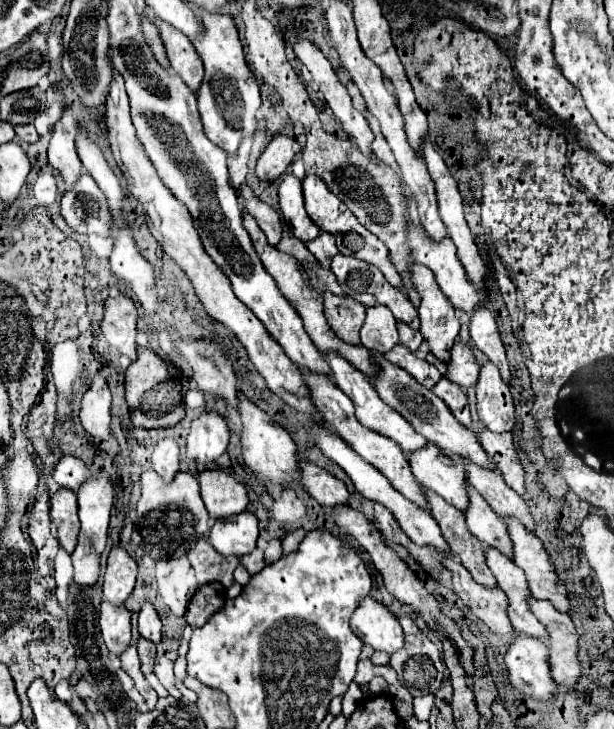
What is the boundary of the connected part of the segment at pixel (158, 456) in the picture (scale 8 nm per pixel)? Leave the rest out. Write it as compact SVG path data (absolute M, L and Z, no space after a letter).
M162 439L154 453L152 453L152 469L162 475L162 479L166 483L170 483L174 479L174 475L178 473L178 463L180 463L180 451L174 439Z

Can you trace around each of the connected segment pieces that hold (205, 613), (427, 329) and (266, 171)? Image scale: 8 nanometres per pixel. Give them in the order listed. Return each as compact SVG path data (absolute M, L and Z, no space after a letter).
M220 583L202 585L192 597L186 613L186 621L192 627L202 627L226 601L226 589Z
M410 263L410 273L412 273L412 283L416 287L416 291L422 297L422 303L418 307L418 317L420 317L420 331L426 339L426 343L430 345L430 351L438 357L448 361L450 359L450 349L456 343L456 337L460 333L460 321L456 317L456 309L454 305L448 301L448 297L442 293L442 289L436 283L436 277L432 275L430 269L426 269L424 265L418 263Z
M284 135L274 137L258 159L256 175L264 181L274 181L288 169L288 165L294 161L294 155L294 139Z

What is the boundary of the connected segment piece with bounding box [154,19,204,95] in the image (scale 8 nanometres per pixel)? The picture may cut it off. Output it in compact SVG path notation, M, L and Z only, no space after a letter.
M154 19L154 23L162 31L162 39L166 41L166 55L170 59L174 73L178 73L182 81L196 95L204 79L204 67L202 67L202 59L194 51L192 41L182 31L170 27L168 23L162 23L160 19Z

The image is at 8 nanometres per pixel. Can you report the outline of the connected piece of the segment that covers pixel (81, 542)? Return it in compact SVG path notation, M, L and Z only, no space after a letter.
M78 539L78 545L72 553L72 565L74 565L74 583L78 587L90 587L98 581L100 561L94 555L94 549L90 547L88 539Z

